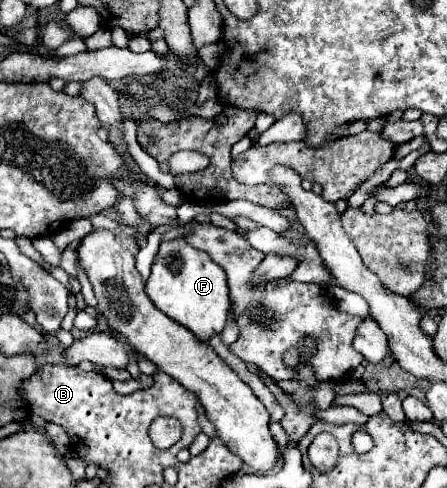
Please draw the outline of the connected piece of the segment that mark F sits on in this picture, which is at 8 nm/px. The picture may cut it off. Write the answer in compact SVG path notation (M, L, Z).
M183 238L161 242L151 276L145 284L145 292L163 314L191 330L201 342L207 342L209 336L219 334L227 324L229 288L225 272L209 260L209 254L195 250Z

